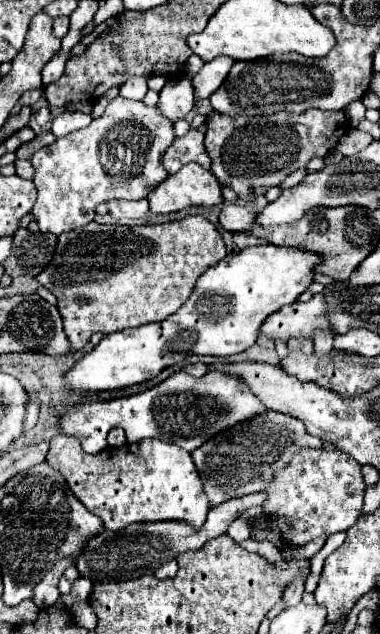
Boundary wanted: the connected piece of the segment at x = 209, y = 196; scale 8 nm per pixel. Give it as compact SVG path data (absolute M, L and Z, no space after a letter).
M191 162L191 164L183 166L177 174L171 174L165 182L161 182L147 196L147 200L149 200L151 212L155 212L155 214L171 214L171 212L185 210L189 206L215 206L215 204L221 204L223 196L221 196L219 180L209 170L205 170L199 164Z

